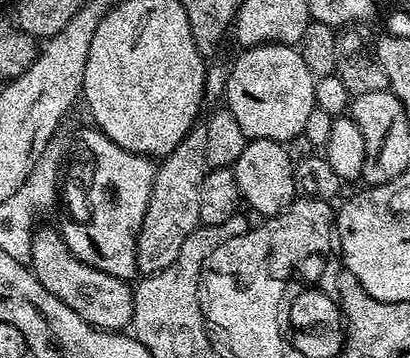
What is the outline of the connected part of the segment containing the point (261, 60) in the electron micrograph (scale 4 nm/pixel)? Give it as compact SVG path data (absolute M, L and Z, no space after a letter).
M262 43L258 47L248 47L241 52L242 56L228 67L225 106L236 117L240 129L244 129L247 140L267 139L286 144L292 137L302 134L304 121L308 121L308 113L316 110L314 106L314 76L304 65L304 57L297 46L289 43Z

